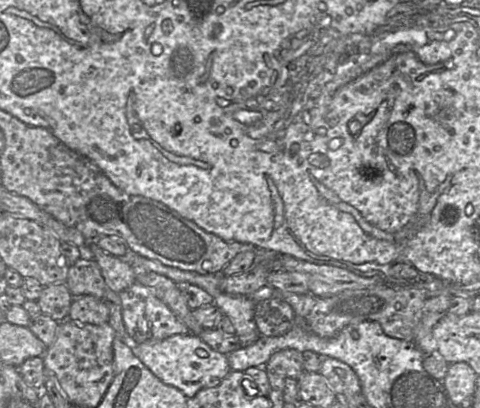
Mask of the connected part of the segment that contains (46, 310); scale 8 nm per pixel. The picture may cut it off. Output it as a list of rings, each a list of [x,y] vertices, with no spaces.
[[[53,283],[43,287],[37,303],[43,314],[61,322],[68,318],[73,295],[66,283]]]

